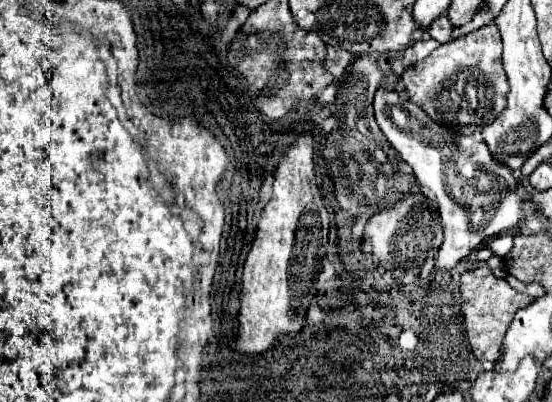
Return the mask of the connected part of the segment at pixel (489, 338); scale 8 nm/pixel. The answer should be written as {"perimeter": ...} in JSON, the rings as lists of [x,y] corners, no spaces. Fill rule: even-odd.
{"perimeter":[[[480,265],[472,271],[466,271],[460,277],[460,291],[462,291],[462,315],[464,315],[464,331],[468,337],[468,343],[472,347],[472,353],[476,359],[484,363],[496,363],[500,359],[500,347],[504,341],[504,335],[514,319],[514,313],[530,303],[534,303],[534,297],[524,295],[516,291],[504,277],[496,277],[486,265]]]}

